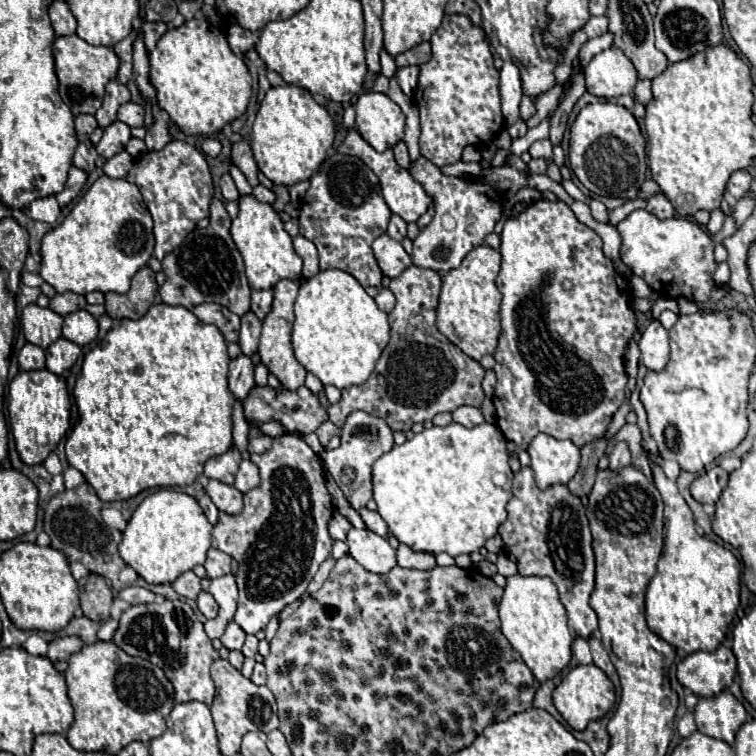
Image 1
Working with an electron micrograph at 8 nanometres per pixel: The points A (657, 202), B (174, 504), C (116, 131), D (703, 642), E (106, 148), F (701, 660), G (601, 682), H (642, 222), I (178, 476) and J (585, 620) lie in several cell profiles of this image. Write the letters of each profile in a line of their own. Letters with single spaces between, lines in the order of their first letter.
A
B
C E
D
F
G
H
I
J

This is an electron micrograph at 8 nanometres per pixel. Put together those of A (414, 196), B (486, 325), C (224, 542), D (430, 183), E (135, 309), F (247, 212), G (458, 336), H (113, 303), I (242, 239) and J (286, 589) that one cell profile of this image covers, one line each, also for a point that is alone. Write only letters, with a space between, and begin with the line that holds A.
A
B G
C J
D
E H
F I

